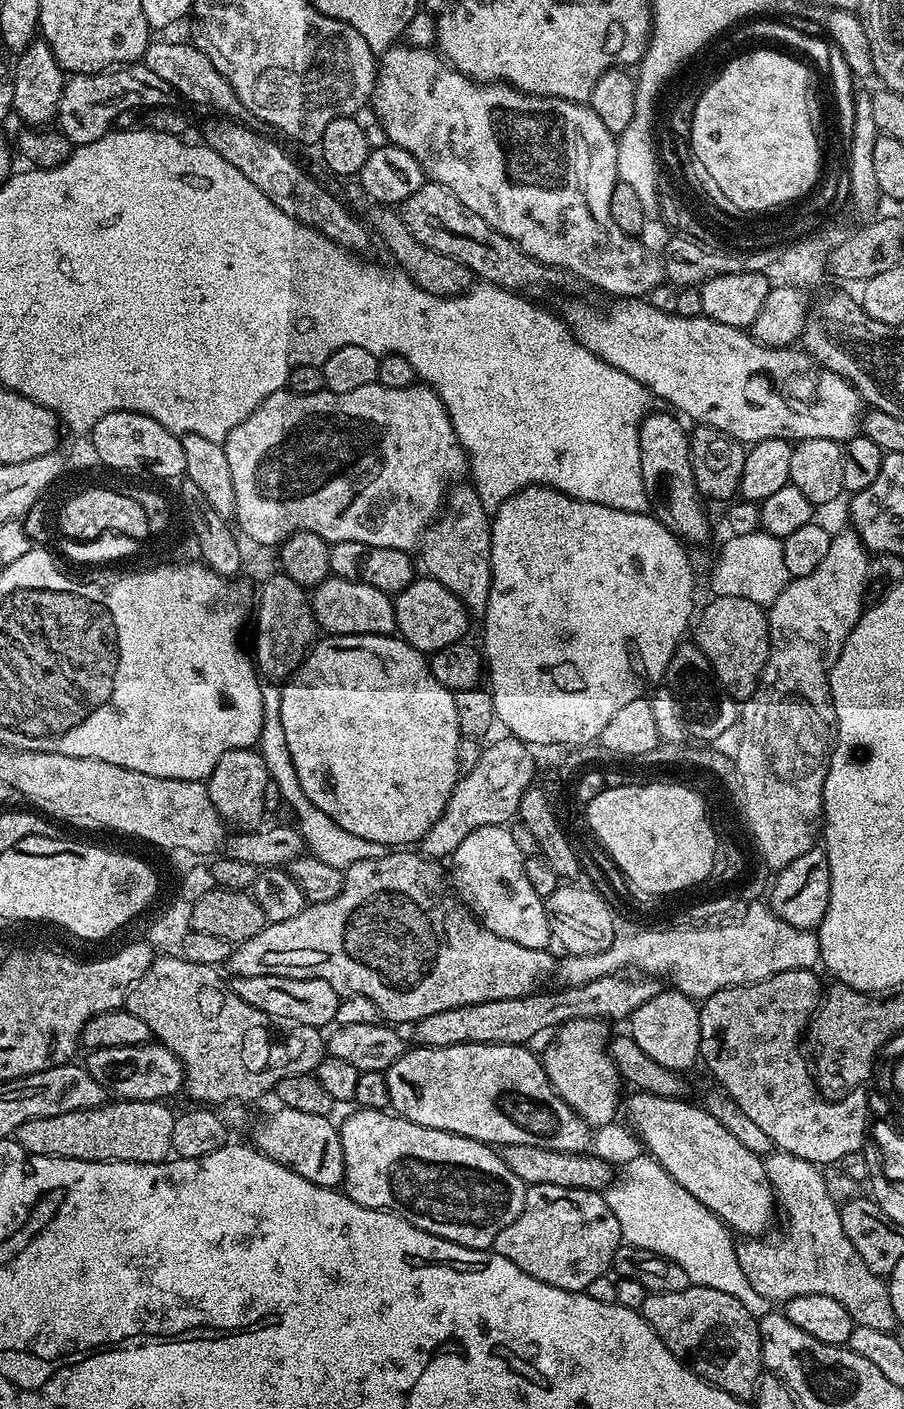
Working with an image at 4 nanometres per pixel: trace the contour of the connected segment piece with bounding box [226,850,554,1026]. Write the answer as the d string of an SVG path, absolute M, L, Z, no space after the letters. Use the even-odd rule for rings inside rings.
M392 850L382 858L366 858L366 862L354 862L354 866L343 869L344 881L338 898L330 898L330 902L322 902L321 904L308 904L298 914L294 914L294 918L286 918L286 922L265 923L264 929L254 938L246 938L233 947L232 956L226 965L227 971L232 971L233 977L277 976L278 978L302 978L303 980L330 982L330 986L334 986L334 990L340 993L341 997L364 995L366 998L372 999L380 1011L381 1017L396 1026L401 1026L400 1024L415 1025L416 1021L426 1018L426 1014L438 1014L440 1010L454 1010L455 1008L465 1008L471 1004L532 995L543 985L540 983L547 976L549 979L553 975L554 956L552 960L551 951L518 946L518 942L514 942L510 938L498 938L498 934L482 927L480 921L473 916L472 911L461 902L459 896L450 887L445 869L443 872L440 867L441 865L437 861L428 859L427 856L416 850Z

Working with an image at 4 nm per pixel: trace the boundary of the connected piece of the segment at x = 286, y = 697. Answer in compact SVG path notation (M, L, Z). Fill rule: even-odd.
M399 635L375 636L329 636L317 639L308 649L296 672L289 676L281 687L282 694L282 726L286 733L286 746L290 746L290 758L294 758L294 770L298 770L298 782L302 782L302 790L306 790L306 798L322 810L322 814L330 814L338 826L350 830L350 834L358 834L358 838L370 838L370 842L389 846L416 846L438 822L444 812L446 802L454 790L461 775L458 766L458 742L461 740L458 726L458 713L454 710L454 693L451 688L442 686L428 665L429 657L414 646L401 640Z

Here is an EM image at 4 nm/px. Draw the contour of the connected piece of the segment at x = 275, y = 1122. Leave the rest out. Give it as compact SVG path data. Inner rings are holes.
M283 1106L277 1107L277 1112L272 1112L256 1128L256 1141L254 1147L263 1156L270 1157L274 1162L286 1166L294 1174L306 1178L323 1188L339 1189L344 1183L344 1159L342 1158L342 1142L340 1130L327 1116L318 1114L302 1114L302 1110L290 1110Z

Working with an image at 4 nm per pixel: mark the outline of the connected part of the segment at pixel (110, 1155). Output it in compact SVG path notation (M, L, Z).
M123 1098L105 1102L98 1108L87 1108L70 1114L54 1114L54 1118L34 1118L30 1122L22 1122L14 1134L17 1144L35 1156L57 1156L71 1160L121 1160L131 1164L159 1164L169 1159L172 1152L172 1135L175 1111L167 1108L168 1104L159 1100L136 1101Z

